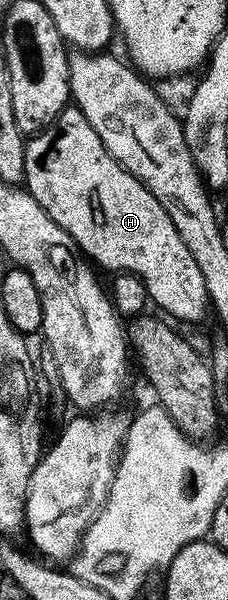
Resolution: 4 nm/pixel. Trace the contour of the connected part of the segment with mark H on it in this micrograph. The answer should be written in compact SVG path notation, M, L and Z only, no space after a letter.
M63 109L52 125L26 138L23 181L49 219L64 229L83 256L100 270L136 273L147 284L148 298L154 304L156 301L168 318L176 317L171 318L176 322L199 321L208 315L201 267L189 255L181 235L177 235L173 219L165 215L165 207L157 203L155 196L109 155L105 143L89 127L89 119L80 109Z

